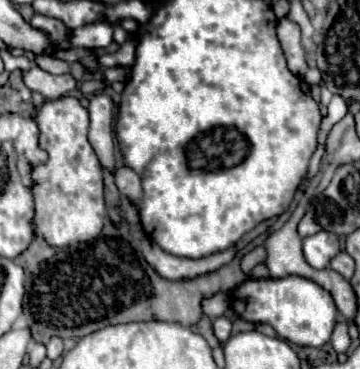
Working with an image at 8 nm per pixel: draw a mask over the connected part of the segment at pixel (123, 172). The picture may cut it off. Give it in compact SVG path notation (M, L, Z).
M120 166L114 170L114 178L116 178L116 186L120 190L120 194L128 200L132 200L134 204L138 204L140 196L142 196L142 184L140 184L140 176L128 168L128 166Z

